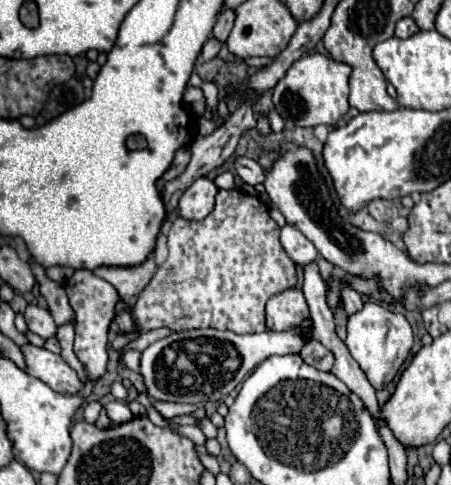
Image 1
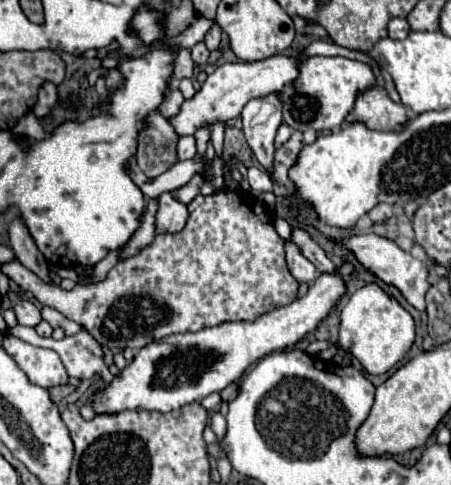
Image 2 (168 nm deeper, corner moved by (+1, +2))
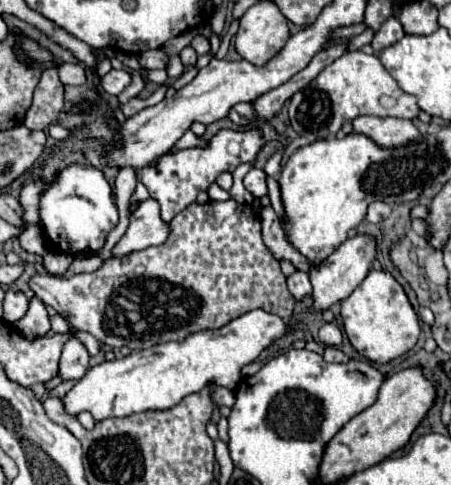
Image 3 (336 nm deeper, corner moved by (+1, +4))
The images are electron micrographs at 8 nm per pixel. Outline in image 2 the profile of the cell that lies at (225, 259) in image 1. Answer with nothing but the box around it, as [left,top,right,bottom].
[1,188,299,348]

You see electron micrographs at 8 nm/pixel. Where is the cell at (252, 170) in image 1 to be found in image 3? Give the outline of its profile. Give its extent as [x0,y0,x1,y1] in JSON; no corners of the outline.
[245,168,267,198]

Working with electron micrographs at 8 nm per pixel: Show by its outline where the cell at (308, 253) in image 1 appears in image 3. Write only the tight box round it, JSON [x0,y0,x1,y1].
[287,270,311,300]

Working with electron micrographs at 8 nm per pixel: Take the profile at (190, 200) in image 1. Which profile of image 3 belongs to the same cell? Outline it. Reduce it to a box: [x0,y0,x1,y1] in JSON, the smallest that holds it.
[111,198,169,258]

